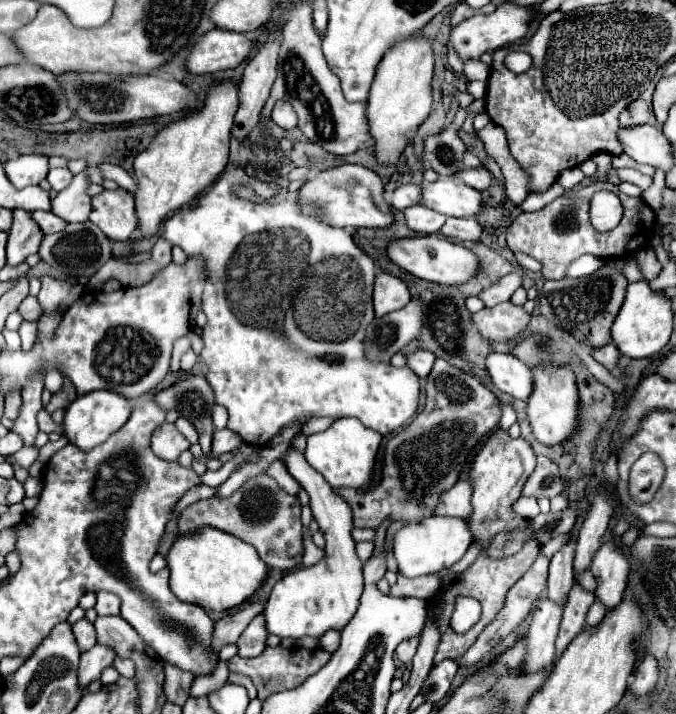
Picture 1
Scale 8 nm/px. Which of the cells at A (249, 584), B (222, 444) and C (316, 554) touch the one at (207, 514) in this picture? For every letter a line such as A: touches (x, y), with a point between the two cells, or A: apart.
A: touches (235, 537)
B: apart
C: touches (303, 546)

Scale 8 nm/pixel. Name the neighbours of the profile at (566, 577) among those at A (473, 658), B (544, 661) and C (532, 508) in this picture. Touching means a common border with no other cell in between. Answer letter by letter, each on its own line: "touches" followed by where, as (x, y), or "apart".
A: touches (546, 576)
B: touches (553, 601)
C: apart

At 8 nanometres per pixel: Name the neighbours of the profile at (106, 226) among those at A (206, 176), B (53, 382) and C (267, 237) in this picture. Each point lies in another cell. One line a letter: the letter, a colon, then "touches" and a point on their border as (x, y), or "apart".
A: touches (136, 215)
B: apart
C: apart

